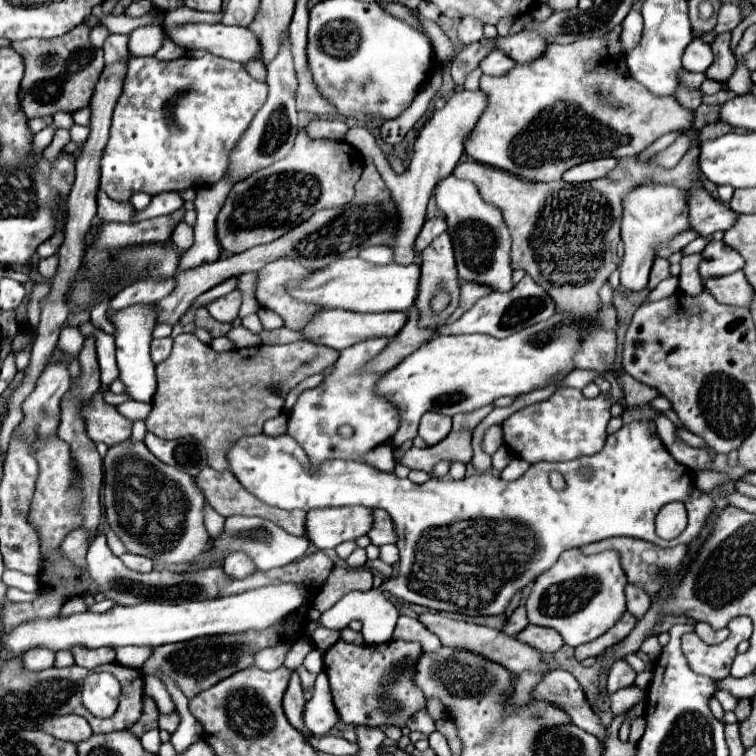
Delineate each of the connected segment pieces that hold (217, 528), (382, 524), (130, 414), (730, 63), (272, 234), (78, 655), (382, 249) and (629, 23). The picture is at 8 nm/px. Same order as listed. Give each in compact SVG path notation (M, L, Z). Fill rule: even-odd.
M208 503L205 505L204 525L212 538L217 538L224 530L225 518L218 514Z
M375 510L375 526L369 532L369 538L375 546L397 544L397 532L393 530L393 520L385 510Z
M129 400L129 402L124 402L119 406L121 414L123 414L125 418L133 420L133 422L135 422L135 420L145 420L145 418L149 416L151 409L151 403L135 402L135 400Z
M719 34L717 40L711 44L713 54L715 54L715 62L705 72L705 76L709 80L725 84L729 80L729 76L733 74L733 70L735 70L735 56L733 56L733 52L729 48L729 42L731 42L731 34Z
M301 130L289 156L273 162L273 166L265 170L257 170L257 174L251 174L245 182L237 182L231 188L217 216L219 244L223 250L239 254L281 238L293 226L309 220L317 210L351 202L361 172L363 156L353 146L327 138L313 140Z
M73 646L73 656L75 664L85 666L85 668L95 668L107 662L115 660L115 652L111 648L85 648L85 646Z
M371 246L361 250L359 254L363 260L371 264L391 264L393 262L393 250L389 246Z
M631 10L625 20L623 20L623 32L621 32L621 48L627 54L633 46L637 46L637 42L641 40L641 32L643 32L643 18L639 12Z

